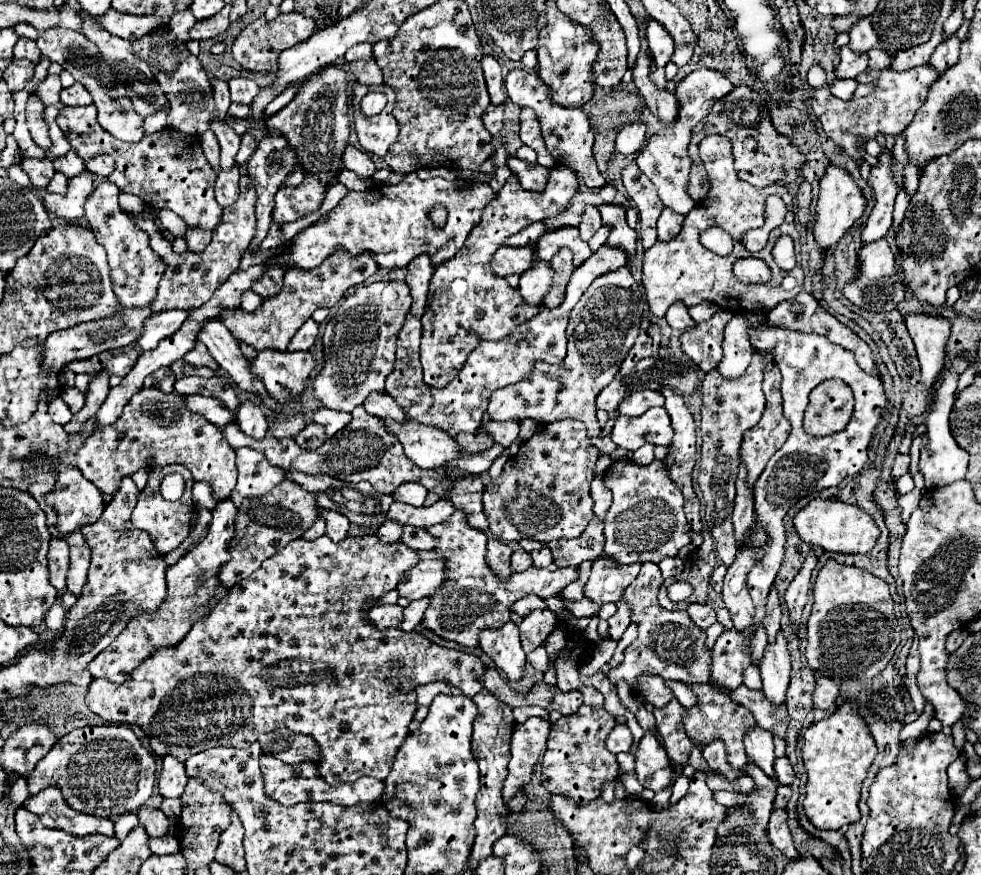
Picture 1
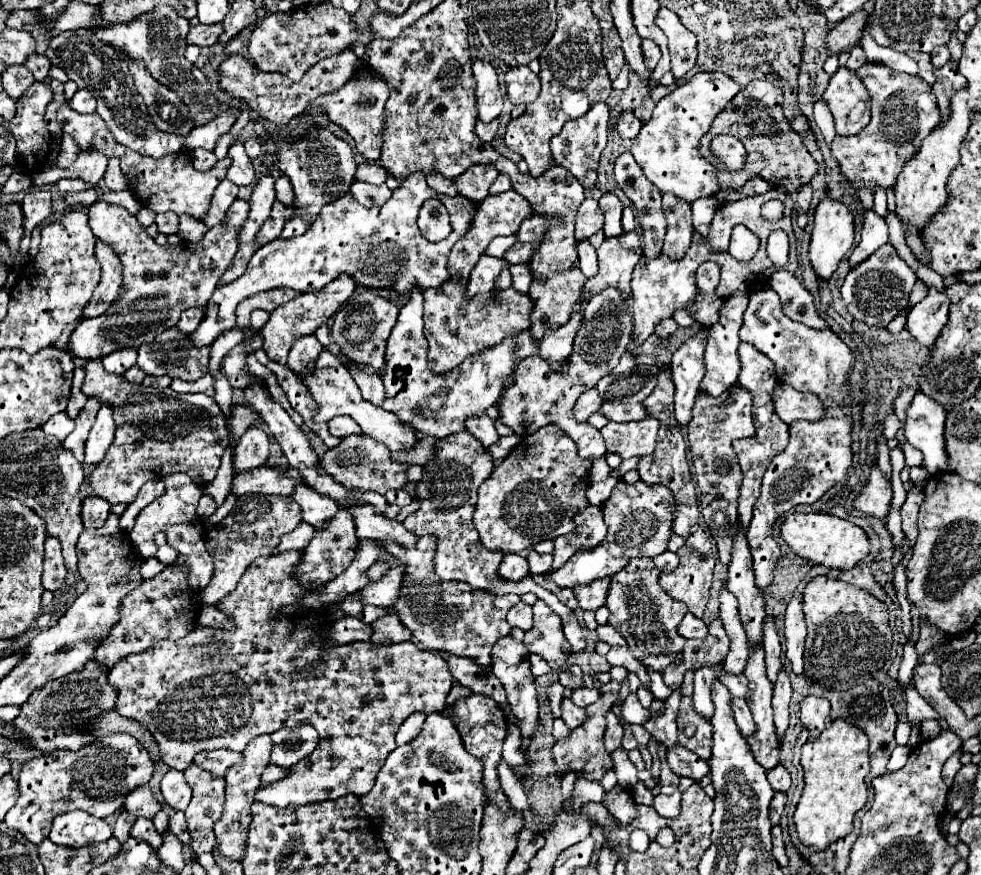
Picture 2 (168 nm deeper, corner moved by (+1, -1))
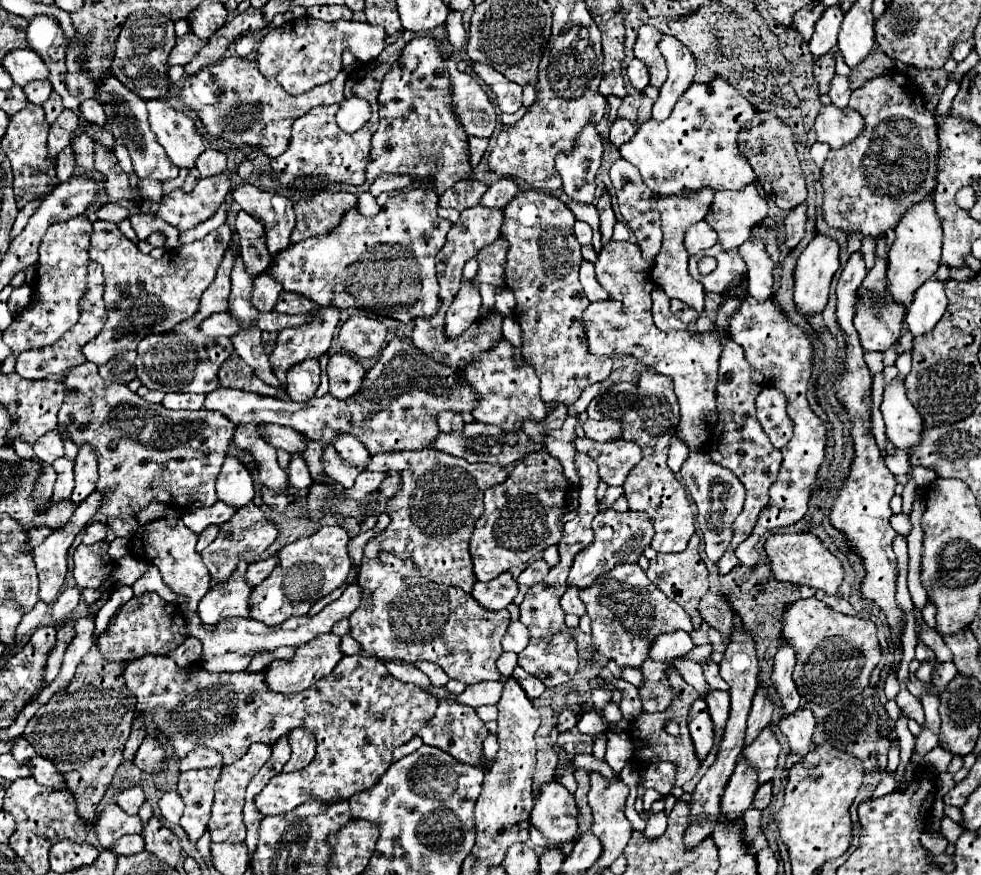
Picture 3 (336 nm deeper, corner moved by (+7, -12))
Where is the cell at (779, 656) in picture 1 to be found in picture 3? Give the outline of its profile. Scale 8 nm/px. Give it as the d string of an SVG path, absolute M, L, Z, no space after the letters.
M765 727L761 731L761 735L755 739L755 743L751 743L743 749L743 757L747 759L747 763L751 763L751 767L755 767L755 771L759 775L759 785L771 781L775 767L777 767L779 751L781 751L781 745L777 743L777 739L769 727Z

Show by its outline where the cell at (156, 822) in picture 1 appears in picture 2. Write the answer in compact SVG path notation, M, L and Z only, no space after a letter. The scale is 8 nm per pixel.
M149 786L137 788L133 790L127 798L125 798L125 810L137 818L147 818L153 820L157 812L161 812L161 804L157 802L157 798L151 794Z

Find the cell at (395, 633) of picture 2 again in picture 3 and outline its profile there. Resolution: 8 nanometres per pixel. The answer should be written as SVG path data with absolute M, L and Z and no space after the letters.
M343 635L343 637L341 637L341 647L339 647L339 649L343 651L343 655L359 655L359 651L361 651L359 643L351 641L349 635Z

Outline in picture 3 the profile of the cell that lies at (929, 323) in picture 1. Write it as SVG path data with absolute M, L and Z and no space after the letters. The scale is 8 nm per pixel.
M933 277L923 287L917 289L915 301L911 303L909 313L905 317L907 329L915 337L931 331L937 325L937 321L943 317L945 307L947 307L947 297L943 281Z

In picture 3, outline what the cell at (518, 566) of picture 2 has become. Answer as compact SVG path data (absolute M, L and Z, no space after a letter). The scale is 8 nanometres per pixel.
M501 573L489 583L475 583L471 597L489 611L505 609L517 595L517 581L511 573Z

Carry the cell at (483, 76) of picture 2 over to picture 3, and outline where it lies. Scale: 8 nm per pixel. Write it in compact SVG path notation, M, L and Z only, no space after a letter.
M447 59L447 71L451 75L451 95L455 115L469 137L491 137L495 129L495 109L479 85L479 81L457 71L453 59Z

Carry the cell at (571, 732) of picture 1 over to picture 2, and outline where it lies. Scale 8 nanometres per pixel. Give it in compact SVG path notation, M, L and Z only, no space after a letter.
M603 694L597 702L593 702L593 704L589 704L585 708L585 712L587 712L585 724L581 724L581 728L571 730L567 738L555 742L553 758L555 758L557 778L559 780L563 780L567 770L573 770L575 776L581 778L581 780L595 780L595 782L599 782L609 770L613 770L611 754L605 752L605 746L603 746L603 732L605 732L605 712L611 710L615 700L617 700L615 694Z

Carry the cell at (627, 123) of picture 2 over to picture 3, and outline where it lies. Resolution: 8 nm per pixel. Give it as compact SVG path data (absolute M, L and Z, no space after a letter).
M617 119L615 121L615 125L611 127L611 135L609 135L609 139L611 139L611 143L615 145L615 147L621 147L623 143L627 143L633 135L635 135L635 125L631 123L631 121L627 121L627 119Z

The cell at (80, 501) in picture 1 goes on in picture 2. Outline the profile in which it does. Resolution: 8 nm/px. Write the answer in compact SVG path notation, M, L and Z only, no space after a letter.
M87 496L81 504L81 518L85 528L101 528L109 516L111 504L107 500L101 500L99 496Z

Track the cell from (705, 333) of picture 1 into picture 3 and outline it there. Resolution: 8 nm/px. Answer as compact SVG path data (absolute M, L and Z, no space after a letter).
M671 439L671 449L669 449L669 467L673 473L677 473L681 469L681 465L685 463L689 455L689 449L685 443L681 443L679 439Z

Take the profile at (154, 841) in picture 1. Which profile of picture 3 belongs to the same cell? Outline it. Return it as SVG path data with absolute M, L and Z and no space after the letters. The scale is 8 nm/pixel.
M125 835L125 837L117 839L113 843L113 847L111 847L111 851L115 855L119 855L119 857L121 855L133 855L133 853L139 853L143 849L145 849L145 845L143 845L143 837L141 835Z

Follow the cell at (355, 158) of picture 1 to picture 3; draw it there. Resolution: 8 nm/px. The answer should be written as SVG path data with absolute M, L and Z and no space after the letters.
M381 175L381 177L377 177L375 179L375 183L369 187L369 191L371 191L371 195L381 195L383 191L403 191L403 189L407 189L407 187L411 187L411 185L417 185L417 181L415 179L411 179L411 175L403 175L403 177L399 177L399 175Z

